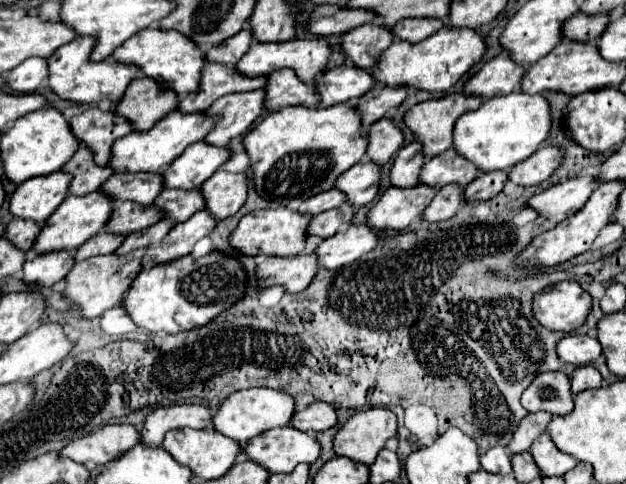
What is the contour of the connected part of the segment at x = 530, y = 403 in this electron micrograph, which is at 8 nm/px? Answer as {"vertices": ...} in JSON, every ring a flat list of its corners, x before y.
{"vertices":[[542,373,522,393,522,407,528,413,548,411,552,415,568,415,574,409,574,395,570,391,570,379,560,373]]}

